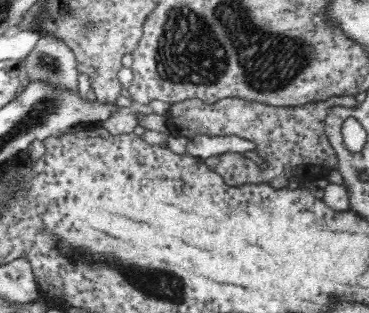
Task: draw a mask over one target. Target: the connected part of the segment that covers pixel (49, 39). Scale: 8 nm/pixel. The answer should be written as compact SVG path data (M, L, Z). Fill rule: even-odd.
M54 33L42 34L32 52L23 59L28 80L44 79L60 87L78 86L74 53Z

